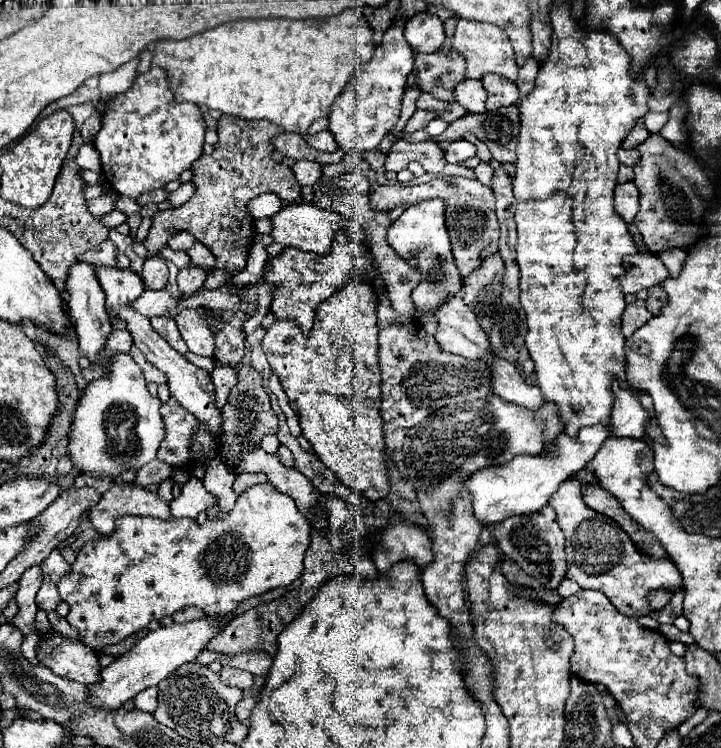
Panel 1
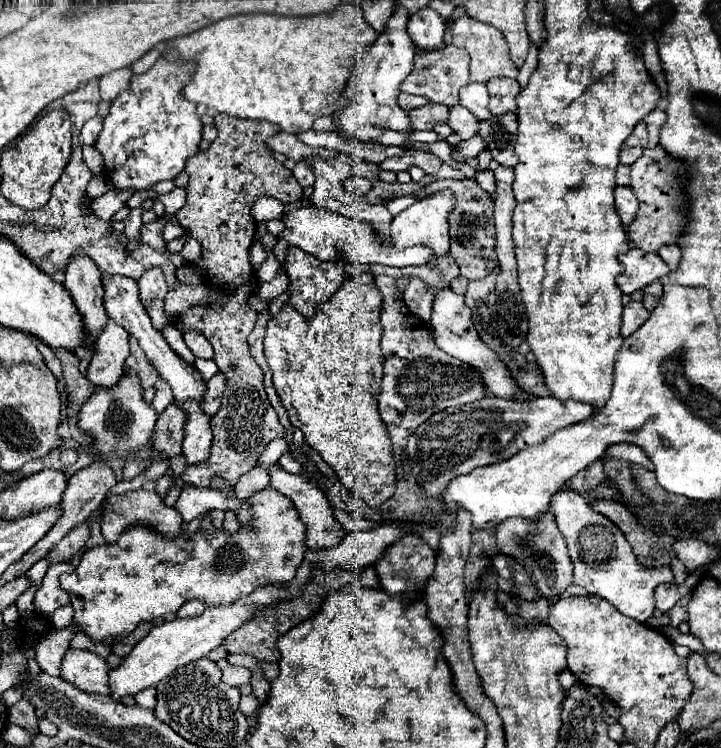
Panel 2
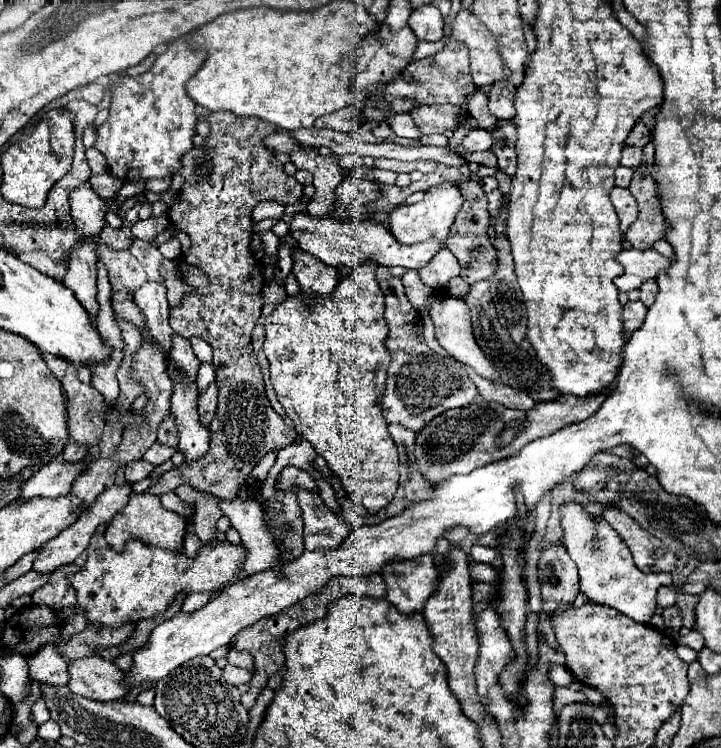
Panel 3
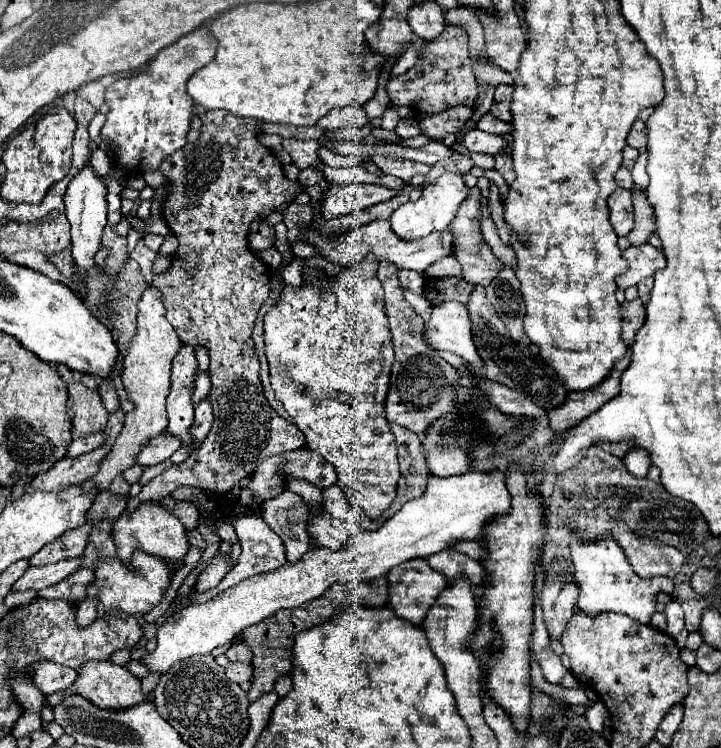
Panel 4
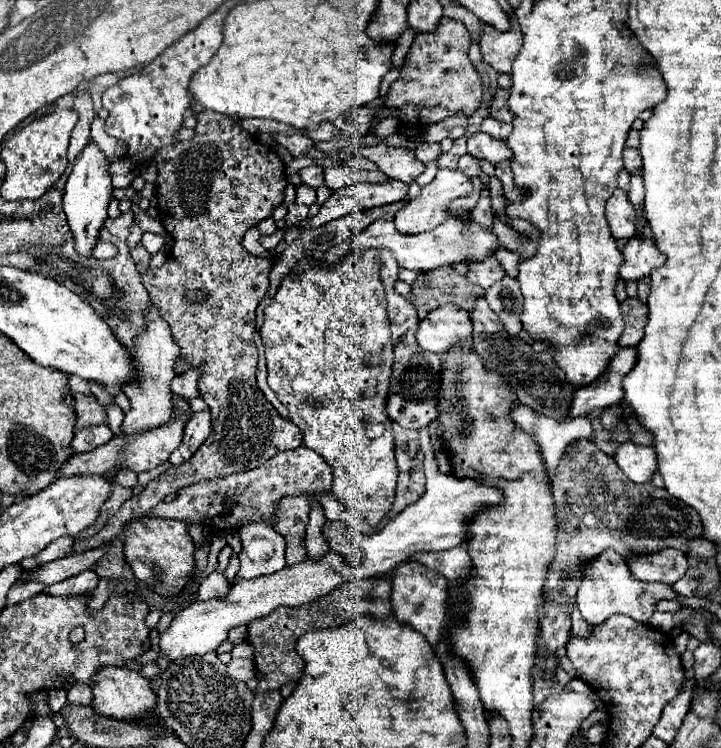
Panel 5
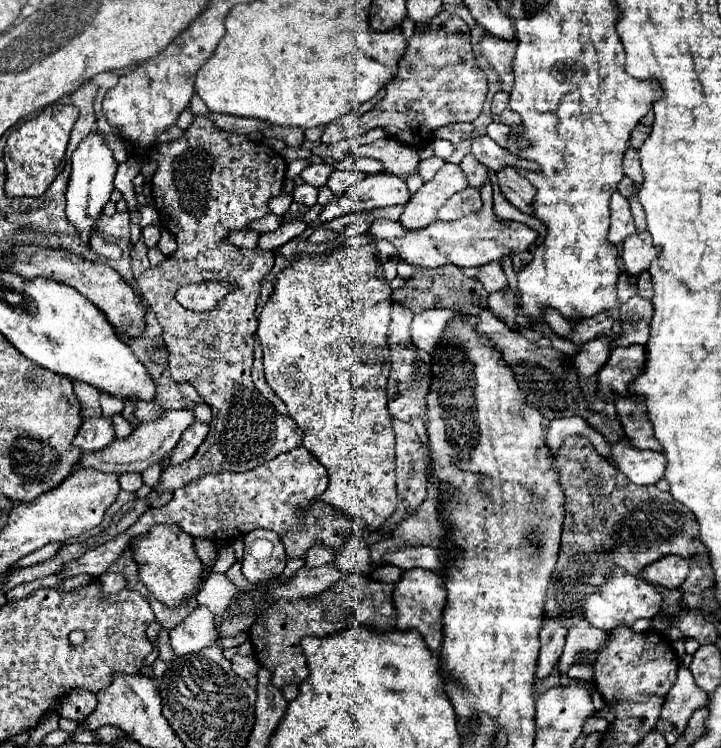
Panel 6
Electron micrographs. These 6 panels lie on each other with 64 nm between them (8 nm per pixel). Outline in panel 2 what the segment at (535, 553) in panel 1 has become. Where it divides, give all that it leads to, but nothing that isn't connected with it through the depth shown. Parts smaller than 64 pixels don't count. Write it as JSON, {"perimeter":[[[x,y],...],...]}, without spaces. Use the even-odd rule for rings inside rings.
{"perimeter":[[[548,512],[542,516],[542,520],[524,520],[524,518],[508,518],[502,524],[496,526],[496,544],[502,554],[508,554],[516,560],[520,560],[524,566],[532,568],[532,576],[536,580],[536,586],[540,594],[546,600],[556,600],[560,594],[574,584],[572,582],[572,562],[566,550],[564,536],[556,528],[554,514]]]}

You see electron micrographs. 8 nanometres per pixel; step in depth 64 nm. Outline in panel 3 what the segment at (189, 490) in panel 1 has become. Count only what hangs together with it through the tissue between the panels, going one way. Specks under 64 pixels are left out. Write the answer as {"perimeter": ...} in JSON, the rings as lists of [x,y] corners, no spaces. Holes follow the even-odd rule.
{"perimeter":[[[232,498],[232,500],[222,500],[220,502],[220,510],[230,518],[232,526],[238,530],[240,538],[242,538],[242,546],[246,548],[246,560],[238,572],[238,578],[246,578],[246,576],[252,576],[256,572],[264,572],[264,570],[270,570],[270,568],[276,568],[278,562],[280,562],[280,548],[276,544],[276,538],[274,534],[270,532],[270,528],[264,524],[264,512],[262,512],[262,506],[248,498],[248,500],[242,500],[242,498]]]}

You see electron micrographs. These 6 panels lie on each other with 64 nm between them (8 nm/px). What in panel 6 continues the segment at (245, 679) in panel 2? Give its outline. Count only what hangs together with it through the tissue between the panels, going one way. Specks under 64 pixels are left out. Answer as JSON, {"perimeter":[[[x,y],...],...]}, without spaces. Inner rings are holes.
{"perimeter":[[[236,654],[236,656],[232,658],[232,670],[234,670],[240,678],[248,680],[248,678],[256,676],[256,672],[260,670],[260,664],[258,664],[258,660],[256,660],[254,656],[240,656],[240,654]]]}

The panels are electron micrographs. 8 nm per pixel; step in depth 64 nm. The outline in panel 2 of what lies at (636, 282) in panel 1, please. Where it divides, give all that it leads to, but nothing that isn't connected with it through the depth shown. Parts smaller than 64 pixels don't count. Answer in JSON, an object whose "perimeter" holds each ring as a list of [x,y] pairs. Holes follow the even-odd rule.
{"perimeter":[[[640,248],[620,254],[620,262],[624,264],[624,272],[616,278],[616,284],[624,294],[642,290],[644,284],[650,284],[652,280],[658,280],[670,272],[668,264],[656,252],[648,254]]]}

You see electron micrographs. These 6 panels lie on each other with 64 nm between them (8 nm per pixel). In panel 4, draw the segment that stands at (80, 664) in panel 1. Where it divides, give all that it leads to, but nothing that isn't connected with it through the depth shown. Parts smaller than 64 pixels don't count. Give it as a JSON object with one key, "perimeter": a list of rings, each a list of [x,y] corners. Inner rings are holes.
{"perimeter":[[[92,660],[80,668],[78,680],[74,682],[70,691],[64,690],[49,695],[47,697],[49,706],[53,708],[60,704],[65,697],[71,695],[70,692],[84,696],[86,700],[90,700],[92,704],[96,704],[98,708],[104,708],[104,710],[124,710],[124,708],[132,708],[136,704],[148,702],[148,694],[142,690],[140,678],[132,676],[132,672],[122,666],[116,666],[112,662],[98,662],[98,660]]]}

